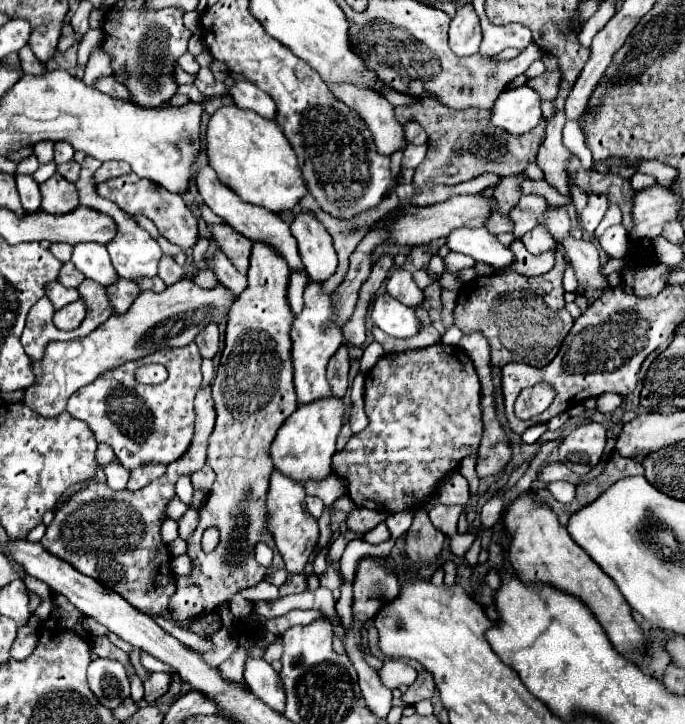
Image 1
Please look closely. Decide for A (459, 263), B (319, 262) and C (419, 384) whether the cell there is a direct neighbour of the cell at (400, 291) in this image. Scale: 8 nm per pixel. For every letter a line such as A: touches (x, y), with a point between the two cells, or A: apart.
A: apart
B: apart
C: apart

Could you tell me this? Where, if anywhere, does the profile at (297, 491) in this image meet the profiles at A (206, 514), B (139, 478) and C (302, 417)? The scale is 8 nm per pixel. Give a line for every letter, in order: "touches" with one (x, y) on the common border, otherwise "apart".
A: touches (267, 522)
B: apart
C: touches (288, 477)

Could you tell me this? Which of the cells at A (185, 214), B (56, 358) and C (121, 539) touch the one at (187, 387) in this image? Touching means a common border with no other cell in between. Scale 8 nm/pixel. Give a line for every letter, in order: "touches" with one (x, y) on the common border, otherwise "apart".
A: apart
B: touches (123, 363)
C: touches (194, 429)

